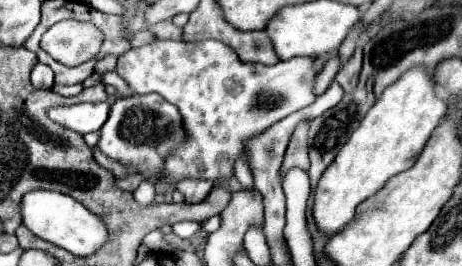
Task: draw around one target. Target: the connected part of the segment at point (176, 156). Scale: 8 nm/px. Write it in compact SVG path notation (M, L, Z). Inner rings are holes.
M155 40L153 44L131 48L123 56L119 56L117 62L117 74L137 92L137 94L149 94L157 92L171 104L175 104L183 116L183 130L187 134L187 140L179 144L163 164L163 170L159 172L159 180L165 180L167 184L177 184L185 178L193 180L211 180L215 184L221 184L229 180L235 172L235 162L247 160L245 144L249 138L255 138L263 134L271 124L283 120L285 116L309 106L315 96L315 78L321 74L321 68L317 68L319 58L303 56L295 60L277 62L273 66L257 64L257 62L241 62L233 48L227 48L223 42L217 40L203 40L203 42L175 42L175 40Z

